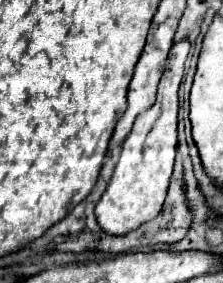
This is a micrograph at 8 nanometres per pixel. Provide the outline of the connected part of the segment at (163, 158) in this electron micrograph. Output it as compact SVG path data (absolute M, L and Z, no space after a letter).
M179 41L171 47L163 77L157 87L155 105L145 111L133 125L133 131L123 143L121 157L115 165L113 179L97 203L95 215L99 227L107 235L127 235L139 229L143 223L155 219L161 213L161 205L167 195L169 179L175 165L177 149L177 89L183 79L185 59L189 53L189 41Z

